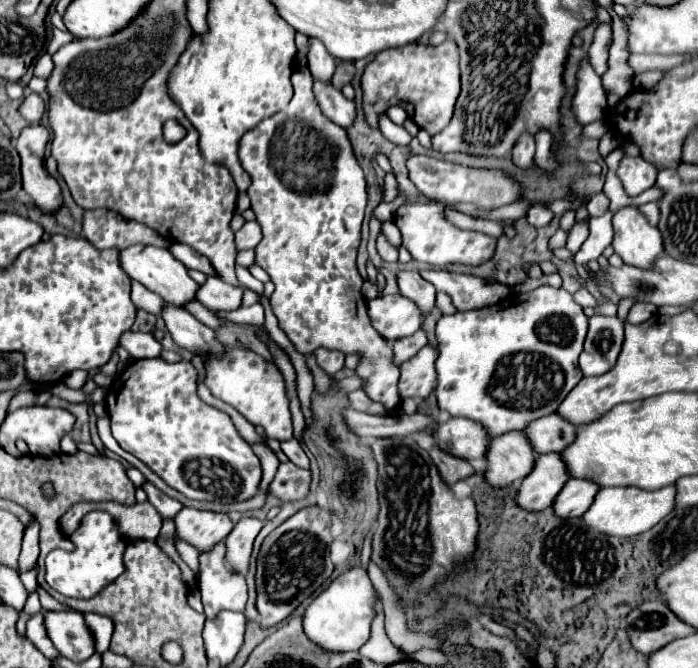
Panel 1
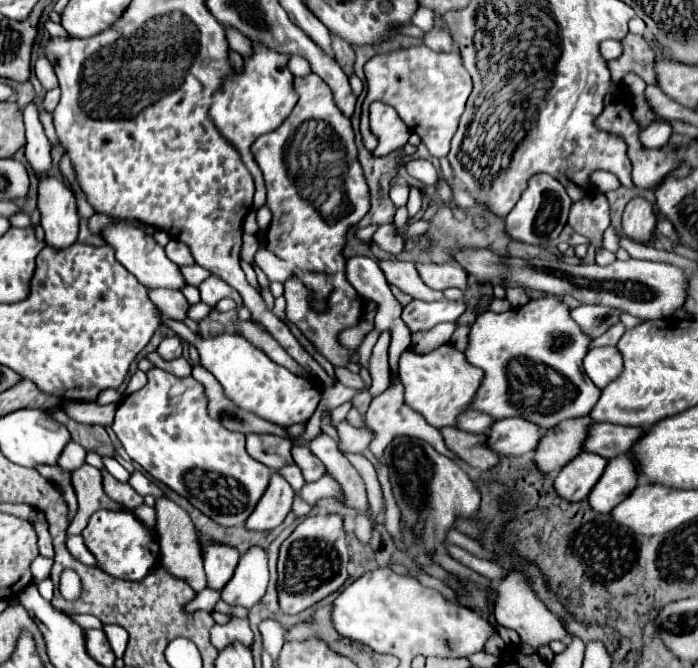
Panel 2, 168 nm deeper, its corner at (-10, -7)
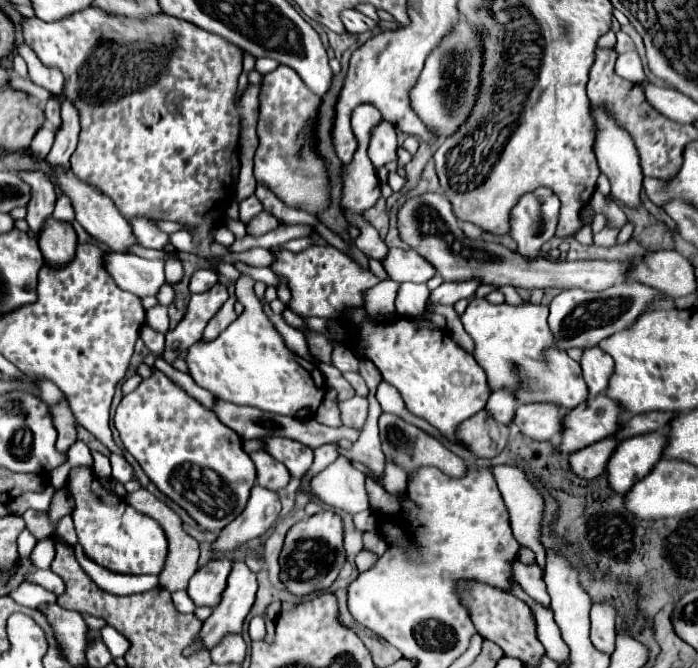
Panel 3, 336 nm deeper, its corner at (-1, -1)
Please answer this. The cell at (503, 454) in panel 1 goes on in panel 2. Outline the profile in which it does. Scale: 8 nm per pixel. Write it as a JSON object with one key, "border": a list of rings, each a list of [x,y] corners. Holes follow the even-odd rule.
{"border":[[[590,417],[568,419],[556,427],[542,433],[538,447],[534,449],[534,465],[544,475],[556,475],[572,457],[582,451],[582,441],[586,437],[586,427]]]}

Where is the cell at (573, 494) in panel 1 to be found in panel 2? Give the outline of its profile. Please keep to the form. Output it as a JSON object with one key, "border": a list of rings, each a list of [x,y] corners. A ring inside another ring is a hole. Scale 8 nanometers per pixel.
{"border":[[[626,455],[608,459],[602,477],[588,495],[588,503],[590,507],[594,507],[594,511],[608,513],[622,499],[626,499],[626,495],[636,487],[636,483],[638,483],[636,467]]]}

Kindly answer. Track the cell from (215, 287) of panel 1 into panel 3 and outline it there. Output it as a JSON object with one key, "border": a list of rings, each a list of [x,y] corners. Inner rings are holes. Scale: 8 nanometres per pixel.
{"border":[[[199,269],[191,275],[191,281],[189,281],[189,291],[191,293],[203,293],[207,289],[211,289],[215,283],[219,281],[217,273],[213,269]]]}

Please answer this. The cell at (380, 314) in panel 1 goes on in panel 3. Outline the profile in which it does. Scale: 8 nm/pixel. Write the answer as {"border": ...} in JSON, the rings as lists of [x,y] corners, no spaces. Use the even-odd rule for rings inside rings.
{"border":[[[469,279],[469,281],[445,281],[435,291],[431,291],[431,301],[439,305],[453,305],[459,299],[473,297],[481,281]]]}

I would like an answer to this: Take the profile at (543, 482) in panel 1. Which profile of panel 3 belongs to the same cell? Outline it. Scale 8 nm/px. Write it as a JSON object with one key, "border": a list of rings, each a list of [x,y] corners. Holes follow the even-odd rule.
{"border":[[[611,437],[597,441],[587,449],[579,449],[577,453],[569,455],[569,465],[573,473],[577,473],[579,477],[585,477],[585,479],[599,477],[601,473],[605,473],[607,461],[611,459],[615,447],[617,447],[617,441]]]}

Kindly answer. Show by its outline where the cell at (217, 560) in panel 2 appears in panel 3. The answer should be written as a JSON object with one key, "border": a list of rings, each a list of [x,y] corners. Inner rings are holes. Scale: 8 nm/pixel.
{"border":[[[229,559],[209,561],[191,577],[187,593],[195,607],[217,607],[217,603],[221,601],[221,593],[225,591],[231,567],[233,563]]]}

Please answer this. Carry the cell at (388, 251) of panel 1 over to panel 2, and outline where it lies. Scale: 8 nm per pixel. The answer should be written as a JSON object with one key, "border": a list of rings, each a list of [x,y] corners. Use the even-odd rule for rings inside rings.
{"border":[[[382,225],[376,233],[374,233],[374,243],[378,243],[386,253],[396,255],[404,249],[404,241],[400,239],[400,235],[396,235],[396,227],[394,225]]]}

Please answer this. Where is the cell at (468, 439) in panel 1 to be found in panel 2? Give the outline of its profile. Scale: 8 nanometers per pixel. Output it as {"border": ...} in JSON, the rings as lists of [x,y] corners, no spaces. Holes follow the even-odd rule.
{"border":[[[502,419],[496,421],[484,435],[490,439],[490,447],[494,447],[498,455],[510,457],[532,453],[540,439],[538,435],[542,435],[542,429],[524,419]]]}

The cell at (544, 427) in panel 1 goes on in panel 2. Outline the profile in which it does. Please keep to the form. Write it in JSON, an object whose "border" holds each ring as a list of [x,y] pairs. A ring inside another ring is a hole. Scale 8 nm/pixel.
{"border":[[[592,423],[586,433],[586,443],[582,451],[596,453],[604,459],[612,459],[624,455],[632,443],[640,437],[642,429],[638,427],[622,427],[612,423]]]}

